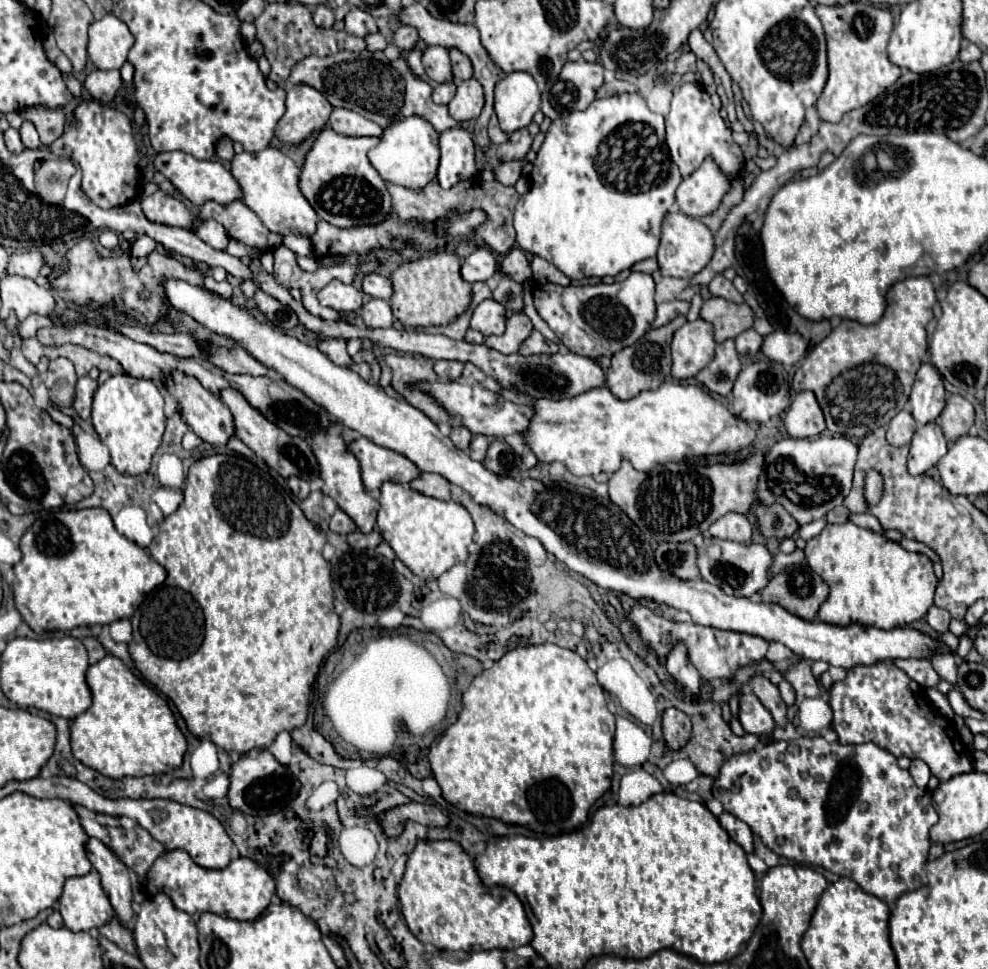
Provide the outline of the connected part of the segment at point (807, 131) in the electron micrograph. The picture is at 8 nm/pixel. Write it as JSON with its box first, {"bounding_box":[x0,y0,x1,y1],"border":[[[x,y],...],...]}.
{"bounding_box":[795,106,821,146],"border":[[[811,106],[811,108],[807,110],[807,116],[805,116],[805,122],[803,122],[803,128],[799,130],[799,134],[797,134],[797,138],[795,138],[795,146],[809,142],[809,140],[817,134],[819,124],[821,124],[821,118],[819,118],[817,110]]]}

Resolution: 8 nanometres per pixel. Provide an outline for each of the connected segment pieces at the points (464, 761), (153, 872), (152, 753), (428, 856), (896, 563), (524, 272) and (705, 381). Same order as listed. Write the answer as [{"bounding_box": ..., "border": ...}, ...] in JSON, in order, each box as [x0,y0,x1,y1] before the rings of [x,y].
[{"bounding_box":[429,642,615,836],"border":[[[549,642],[539,646],[517,646],[515,650],[507,652],[501,660],[497,660],[489,670],[483,670],[479,676],[475,676],[475,680],[463,694],[463,710],[457,722],[451,724],[439,738],[433,740],[429,762],[433,768],[433,778],[439,782],[443,790],[443,798],[455,808],[477,816],[497,818],[507,824],[521,824],[545,836],[555,836],[571,832],[581,824],[585,824],[591,806],[609,790],[611,786],[609,776],[613,776],[613,736],[615,736],[615,716],[607,708],[605,694],[595,678],[595,672],[577,652]]]},{"bounding_box":[145,850,275,920],"border":[[[167,850],[151,866],[145,890],[149,894],[165,892],[173,904],[187,914],[215,912],[233,920],[255,920],[269,906],[275,894],[275,880],[251,858],[241,856],[237,860],[231,860],[225,870],[207,870],[195,864],[185,850]]]},{"bounding_box":[71,654,187,778],"border":[[[107,654],[97,664],[91,664],[87,670],[87,682],[91,686],[93,704],[87,712],[77,716],[71,722],[71,748],[75,758],[87,764],[89,768],[109,776],[109,778],[125,778],[125,776],[147,776],[147,774],[163,774],[169,768],[175,770],[183,764],[183,754],[187,750],[187,740],[177,726],[177,720],[167,704],[153,688],[141,682],[117,656]]]},{"bounding_box":[399,840,533,950],"border":[[[419,840],[415,850],[409,854],[409,860],[407,860],[407,870],[405,870],[405,876],[403,876],[403,882],[399,884],[399,902],[403,904],[403,914],[405,914],[405,920],[407,920],[407,926],[409,930],[421,940],[421,942],[429,942],[441,950],[493,950],[493,948],[501,948],[501,950],[511,950],[511,948],[517,948],[517,946],[523,946],[523,944],[529,944],[531,938],[533,938],[533,930],[531,930],[531,924],[527,920],[527,914],[525,914],[525,908],[521,904],[521,900],[509,890],[509,888],[503,888],[503,886],[485,886],[477,874],[477,868],[475,868],[475,860],[461,848],[459,842],[453,842],[453,840]]]},{"bounding_box":[805,522,937,630],"border":[[[853,522],[827,524],[819,536],[807,542],[805,556],[811,570],[817,572],[831,588],[829,598],[819,608],[819,620],[827,620],[829,624],[867,624],[881,630],[901,628],[923,618],[933,606],[937,578],[933,574],[931,560],[925,554],[907,552],[897,542],[887,540],[871,530],[859,528]]]},{"bounding_box":[501,246,531,284],"border":[[[517,246],[505,256],[505,260],[503,260],[503,264],[501,264],[501,270],[503,270],[503,274],[511,276],[511,278],[513,278],[515,282],[519,282],[519,284],[531,280],[529,260],[527,260],[525,252],[523,252],[521,248],[517,248]]]},{"bounding_box":[697,340,741,396],"border":[[[727,340],[723,344],[717,344],[713,362],[707,368],[703,368],[703,372],[699,372],[697,380],[711,392],[719,396],[729,396],[739,372],[741,372],[741,360],[735,350],[735,342]]]}]

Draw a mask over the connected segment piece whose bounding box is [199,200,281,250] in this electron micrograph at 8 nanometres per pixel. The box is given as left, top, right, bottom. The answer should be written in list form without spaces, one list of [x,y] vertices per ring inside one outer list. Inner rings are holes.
[[[235,200],[235,204],[229,204],[227,208],[215,202],[207,202],[201,206],[199,218],[217,220],[219,224],[223,224],[229,238],[239,240],[247,246],[255,246],[259,250],[275,250],[281,242],[281,236],[267,232],[257,214],[241,200]]]

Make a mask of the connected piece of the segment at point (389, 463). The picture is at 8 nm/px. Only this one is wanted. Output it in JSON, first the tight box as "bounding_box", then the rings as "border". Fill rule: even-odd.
{"bounding_box":[343,428,421,492],"border":[[[345,428],[343,435],[347,436],[349,451],[355,452],[359,464],[361,464],[361,474],[363,474],[363,484],[367,492],[381,488],[383,482],[399,482],[399,484],[409,484],[413,478],[421,474],[421,470],[403,454],[397,454],[389,448],[377,446],[369,438],[361,436],[358,432]]]}

